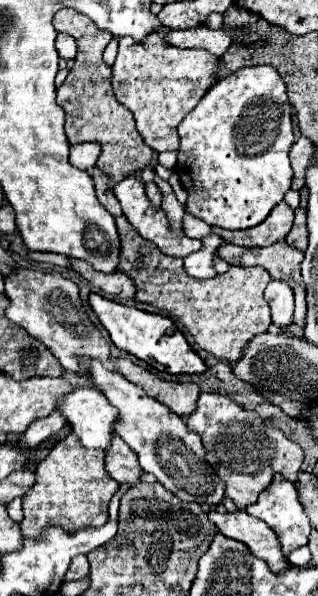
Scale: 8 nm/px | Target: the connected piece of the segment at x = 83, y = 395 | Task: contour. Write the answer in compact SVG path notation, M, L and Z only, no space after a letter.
M76 388L56 402L56 412L68 418L68 424L86 448L110 446L116 408L96 388Z

